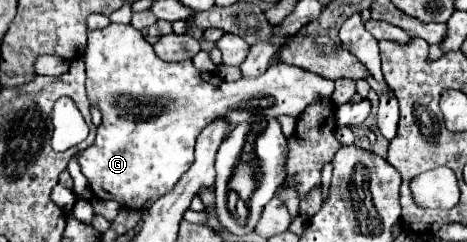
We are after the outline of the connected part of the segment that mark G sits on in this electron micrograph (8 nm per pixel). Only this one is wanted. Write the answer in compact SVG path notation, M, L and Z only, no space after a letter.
M110 24L104 30L88 30L84 62L88 76L86 94L90 104L102 112L102 122L98 126L96 142L78 154L78 164L98 198L112 198L120 206L128 206L132 210L148 210L158 198L176 186L176 182L194 162L196 138L206 124L226 118L230 122L230 132L234 126L248 120L252 112L274 118L282 114L298 118L314 98L328 98L334 92L332 80L284 62L270 64L268 70L256 78L240 78L236 82L226 82L216 72L200 72L194 68L192 60L164 62L154 54L144 36L130 24Z

